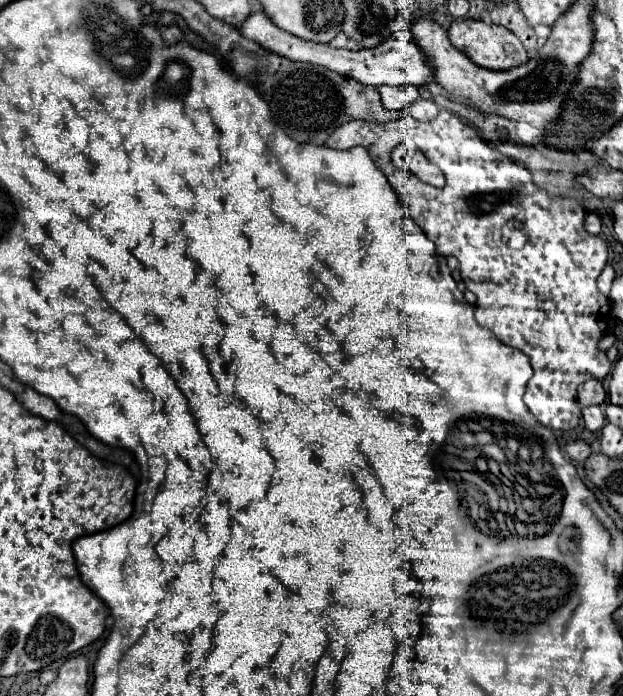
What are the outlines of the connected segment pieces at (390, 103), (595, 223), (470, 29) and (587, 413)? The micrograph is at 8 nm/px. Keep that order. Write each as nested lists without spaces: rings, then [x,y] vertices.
[[[405,84],[405,86],[379,86],[377,88],[381,102],[385,108],[389,110],[403,110],[407,104],[415,102],[419,98],[419,88],[415,88],[413,84]]]
[[[587,212],[585,228],[587,228],[587,232],[591,232],[591,234],[601,234],[601,218],[599,218],[599,214]]]
[[[467,18],[467,20],[451,22],[447,34],[449,34],[451,44],[457,50],[461,50],[465,56],[469,56],[469,60],[475,62],[477,66],[487,68],[487,70],[511,70],[511,68],[521,66],[521,64],[525,64],[529,60],[521,40],[503,26],[483,24],[481,20],[469,20]]]
[[[598,406],[583,408],[583,420],[585,420],[585,426],[591,432],[597,432],[597,430],[601,430],[605,426],[605,414]]]

